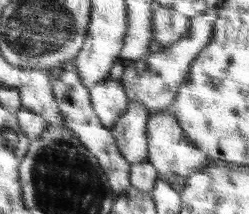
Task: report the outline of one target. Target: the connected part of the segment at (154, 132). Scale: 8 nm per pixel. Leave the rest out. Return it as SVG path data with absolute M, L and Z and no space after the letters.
M169 110L149 114L146 132L147 161L156 168L159 179L167 181L176 191L181 192L184 189L188 176L193 171L209 164L209 157L185 136L178 119Z

